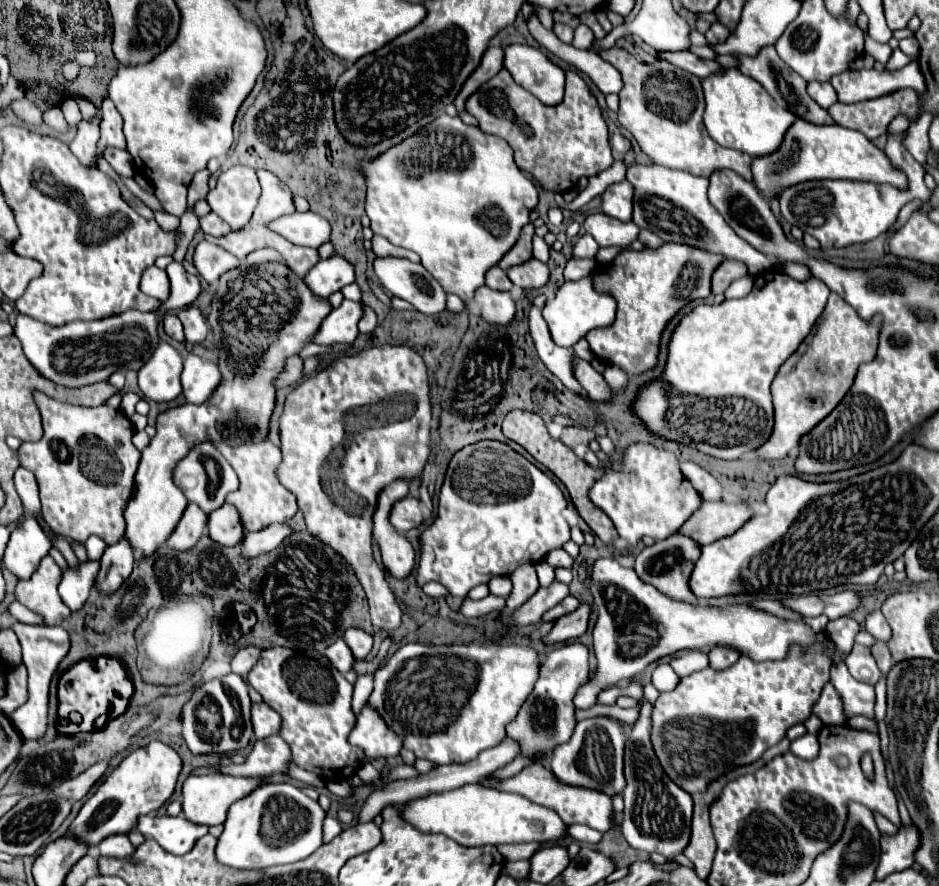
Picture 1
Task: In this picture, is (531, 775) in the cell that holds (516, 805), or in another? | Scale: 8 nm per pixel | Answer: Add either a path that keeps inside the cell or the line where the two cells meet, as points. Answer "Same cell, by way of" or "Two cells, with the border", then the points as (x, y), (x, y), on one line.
Two cells, with the border (482, 783), (487, 787), (499, 788), (506, 792), (519, 794), (534, 804), (554, 810), (569, 825)

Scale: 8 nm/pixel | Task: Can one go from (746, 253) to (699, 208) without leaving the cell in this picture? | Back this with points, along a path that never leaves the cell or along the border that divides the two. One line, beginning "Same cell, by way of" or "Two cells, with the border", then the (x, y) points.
Same cell, by way of (722, 238)

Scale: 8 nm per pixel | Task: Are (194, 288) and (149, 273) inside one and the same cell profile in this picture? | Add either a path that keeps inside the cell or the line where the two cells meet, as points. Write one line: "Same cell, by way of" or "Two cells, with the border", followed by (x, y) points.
Two cells, with the border (161, 303), (166, 302), (166, 300), (168, 300), (168, 298), (170, 297), (170, 279), (168, 278), (168, 275), (166, 274), (165, 270)

